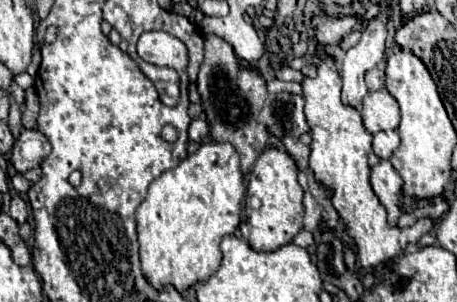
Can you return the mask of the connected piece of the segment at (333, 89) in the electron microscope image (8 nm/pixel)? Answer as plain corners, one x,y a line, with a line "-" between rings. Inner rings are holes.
322,54
322,62
316,66
316,78
304,76
302,80
302,98
306,100
304,114
312,136
310,168
316,182
332,192
330,202
346,224
348,236
356,244
356,256
362,268
370,272
380,264
388,264
404,256
406,246
416,244
424,234
428,234
434,228
434,222
430,218
420,218
408,228
388,224
388,212
370,184
368,152
372,150
372,134
364,128
360,112
342,102
340,90
342,78
336,60
330,54

